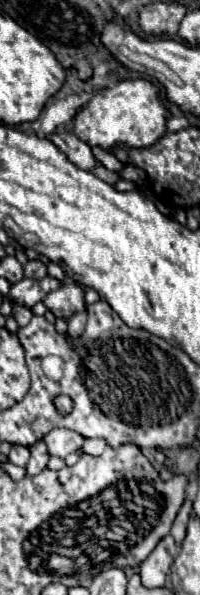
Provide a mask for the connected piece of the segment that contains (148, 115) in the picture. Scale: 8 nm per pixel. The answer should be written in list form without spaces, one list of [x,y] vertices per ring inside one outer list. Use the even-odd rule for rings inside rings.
[[[143,78],[123,80],[111,88],[97,92],[73,118],[73,132],[89,146],[111,148],[145,148],[155,144],[167,130],[167,106],[159,96],[159,88]]]

